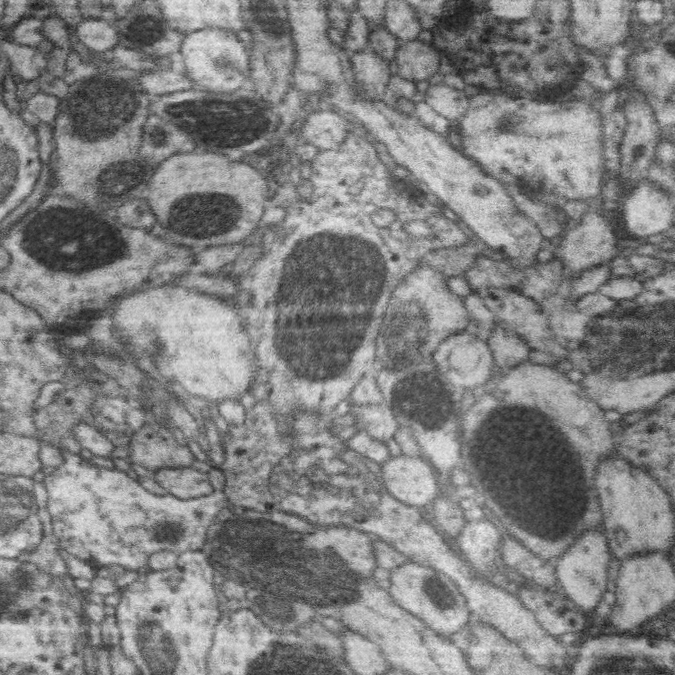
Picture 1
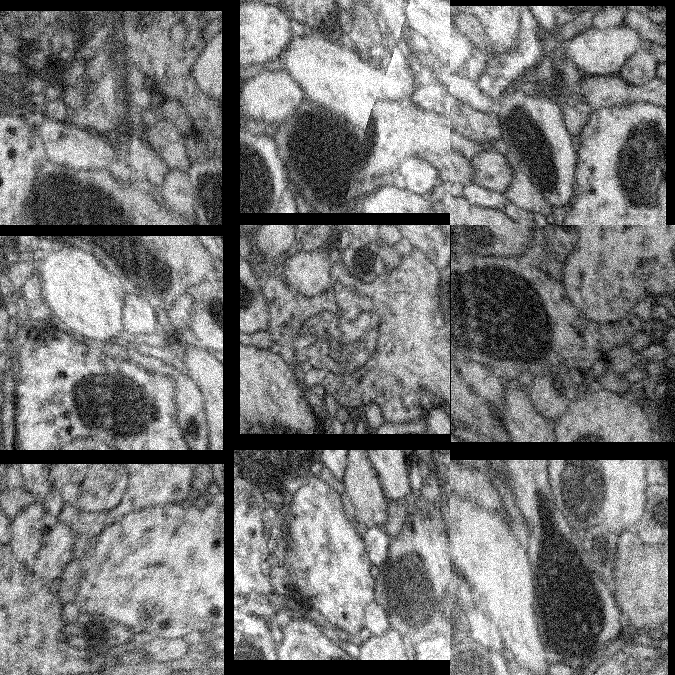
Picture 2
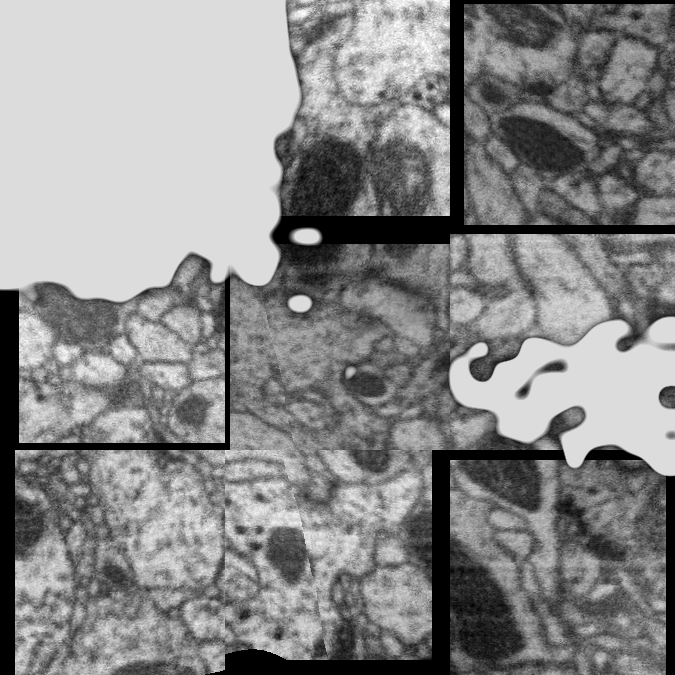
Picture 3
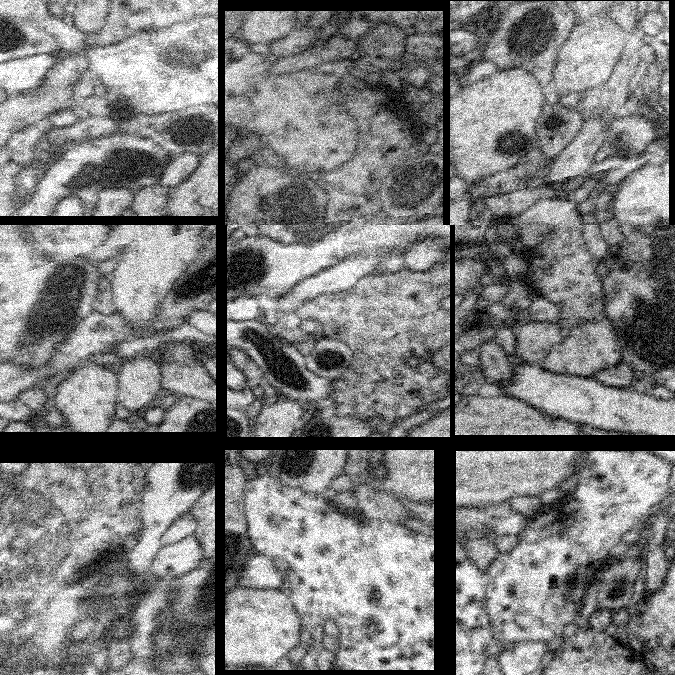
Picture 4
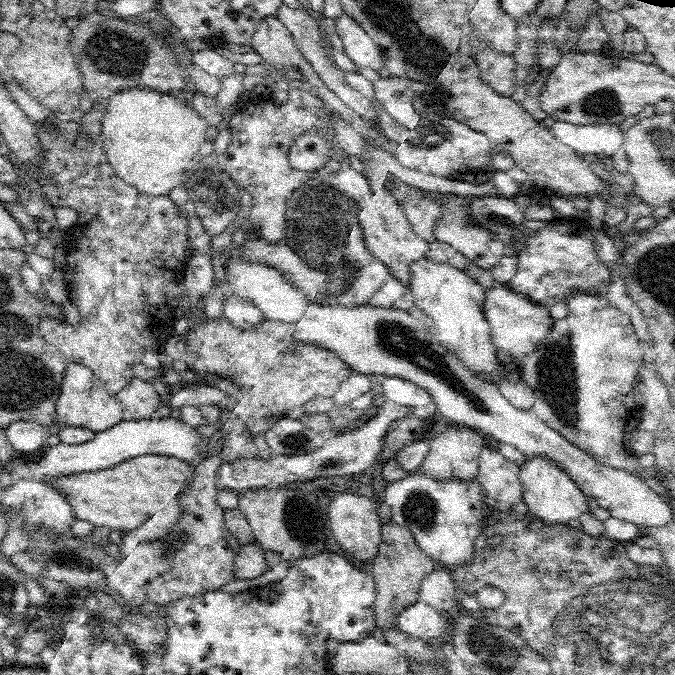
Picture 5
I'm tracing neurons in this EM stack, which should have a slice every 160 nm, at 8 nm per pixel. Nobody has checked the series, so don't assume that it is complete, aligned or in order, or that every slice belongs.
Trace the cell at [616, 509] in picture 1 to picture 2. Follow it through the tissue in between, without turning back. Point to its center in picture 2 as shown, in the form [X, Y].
[340, 80]

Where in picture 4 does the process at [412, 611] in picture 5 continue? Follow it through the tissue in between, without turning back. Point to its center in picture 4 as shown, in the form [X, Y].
[179, 559]

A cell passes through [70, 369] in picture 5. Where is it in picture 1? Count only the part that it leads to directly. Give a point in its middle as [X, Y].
[186, 483]

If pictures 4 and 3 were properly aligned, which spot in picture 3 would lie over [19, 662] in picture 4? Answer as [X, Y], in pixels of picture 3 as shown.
[652, 628]

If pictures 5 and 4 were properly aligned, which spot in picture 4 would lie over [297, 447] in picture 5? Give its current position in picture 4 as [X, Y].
[325, 363]

